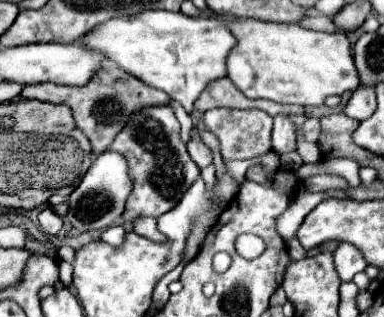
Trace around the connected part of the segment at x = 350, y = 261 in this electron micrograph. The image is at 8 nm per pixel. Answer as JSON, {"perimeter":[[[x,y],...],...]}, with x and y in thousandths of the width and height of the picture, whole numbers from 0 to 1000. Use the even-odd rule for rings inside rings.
{"perimeter":[[[885,767],[870,792],[875,855],[885,861],[891,886],[917,886],[917,874],[958,842],[948,804],[917,767]]]}

